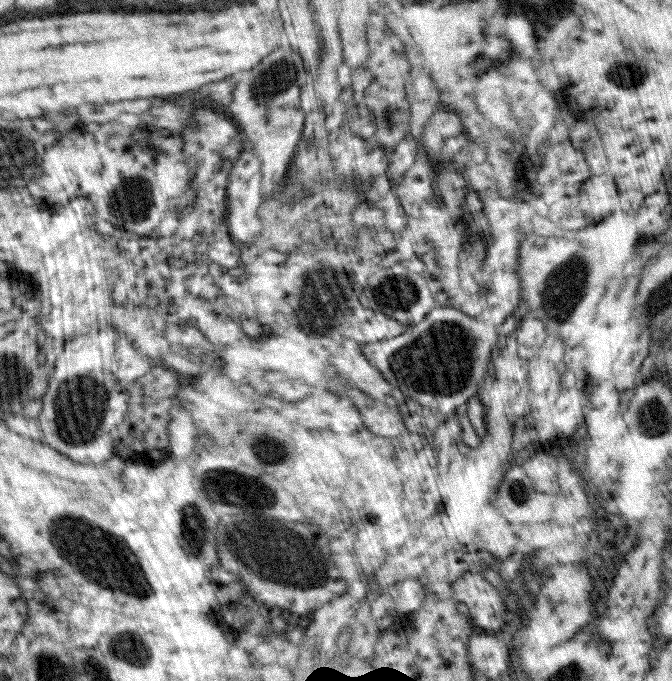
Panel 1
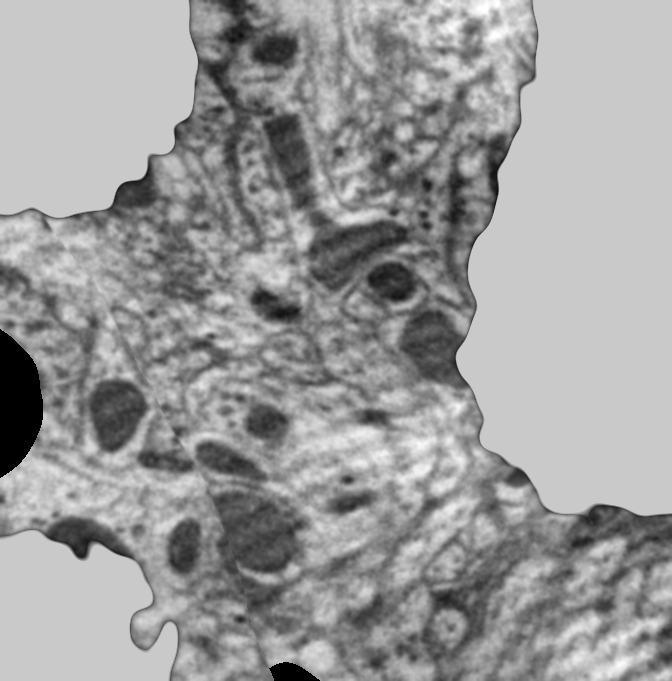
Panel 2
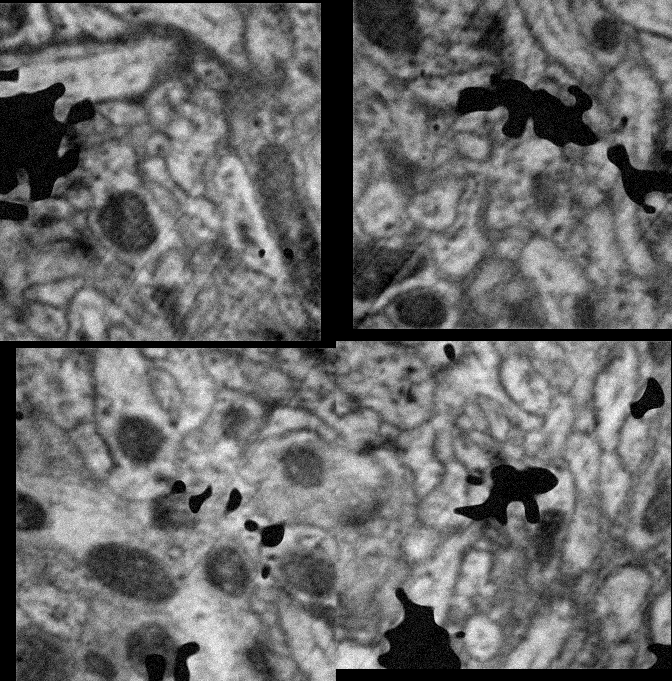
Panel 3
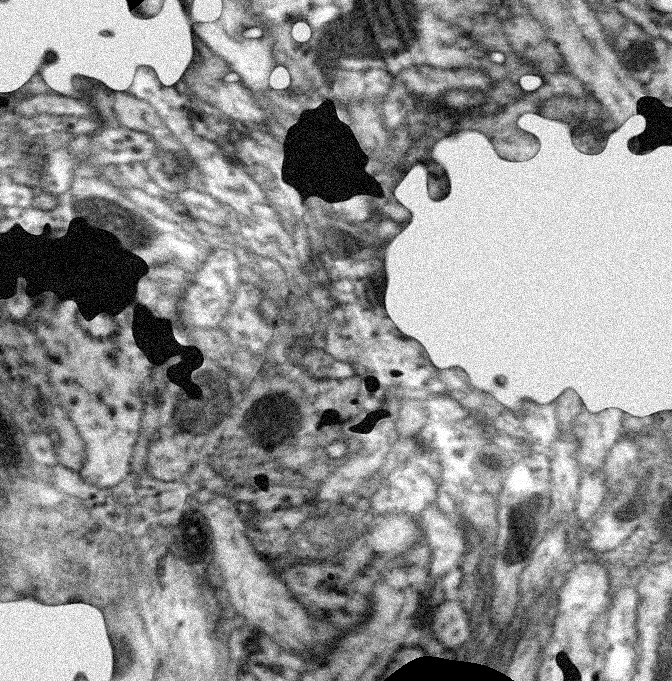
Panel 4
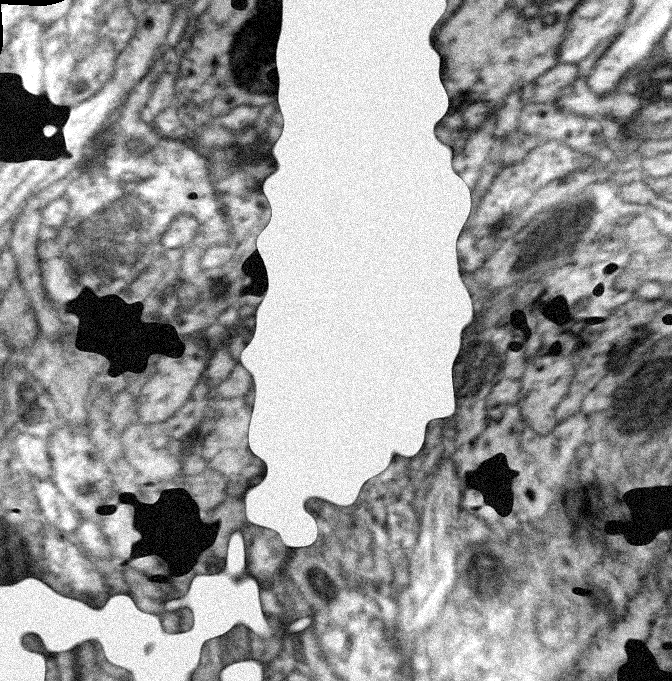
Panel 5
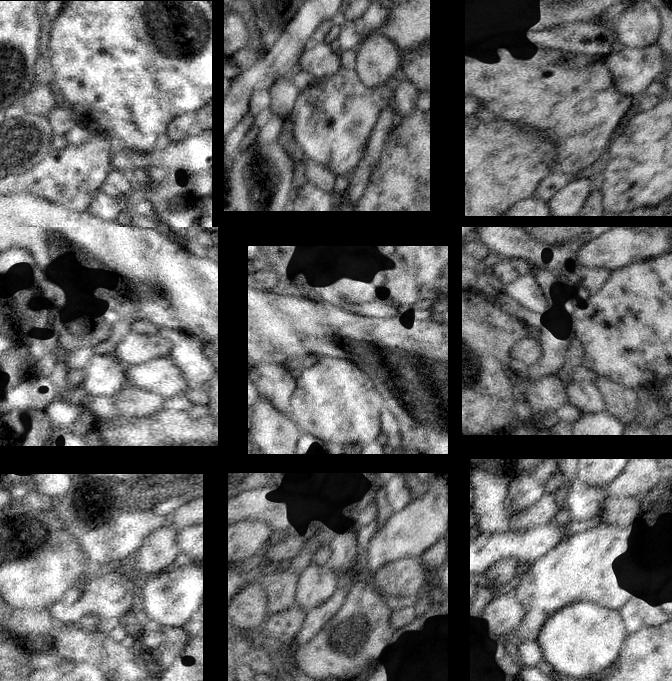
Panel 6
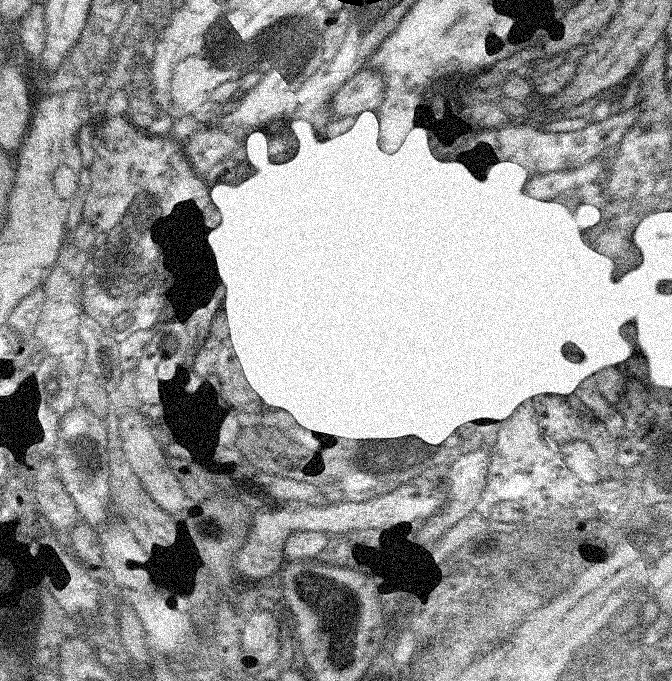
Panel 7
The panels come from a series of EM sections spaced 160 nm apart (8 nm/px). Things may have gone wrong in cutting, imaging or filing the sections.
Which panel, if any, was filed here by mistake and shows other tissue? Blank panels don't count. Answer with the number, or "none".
6

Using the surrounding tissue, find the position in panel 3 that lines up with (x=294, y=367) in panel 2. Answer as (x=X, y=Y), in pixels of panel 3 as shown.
(x=335, y=413)

